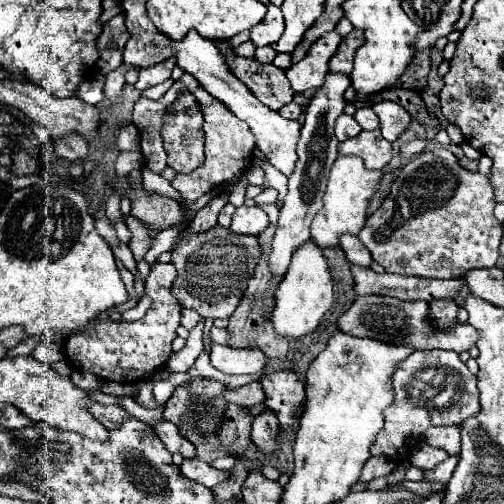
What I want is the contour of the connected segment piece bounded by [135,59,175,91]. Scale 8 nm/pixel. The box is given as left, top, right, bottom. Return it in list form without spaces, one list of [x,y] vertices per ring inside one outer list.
[[[167,59],[155,67],[147,67],[147,69],[139,69],[139,81],[135,83],[135,89],[143,91],[143,89],[149,89],[153,85],[159,85],[163,83],[165,79],[171,77],[171,71],[175,67],[175,59]]]

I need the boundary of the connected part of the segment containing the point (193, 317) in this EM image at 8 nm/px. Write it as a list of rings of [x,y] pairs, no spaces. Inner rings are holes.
[[[183,309],[183,313],[181,313],[181,325],[189,331],[189,329],[193,329],[197,323],[199,323],[199,315],[197,315],[197,311],[191,311],[191,309]]]

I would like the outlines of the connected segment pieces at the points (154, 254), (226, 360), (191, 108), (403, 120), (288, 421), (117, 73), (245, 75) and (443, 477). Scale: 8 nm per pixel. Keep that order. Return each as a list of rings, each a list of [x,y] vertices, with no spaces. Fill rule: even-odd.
[[[177,227],[159,231],[159,233],[155,235],[155,243],[153,243],[151,251],[145,255],[145,261],[147,261],[149,265],[153,265],[155,259],[157,259],[161,253],[165,253],[165,251],[169,251],[169,249],[173,247],[173,243],[175,243],[175,239],[177,239],[177,233],[179,233]]]
[[[211,343],[211,365],[227,375],[241,375],[241,373],[261,373],[267,357],[261,349],[247,351],[247,349],[231,349],[227,345]]]
[[[191,93],[179,95],[179,99],[165,111],[163,143],[167,151],[167,163],[177,173],[191,173],[203,159],[203,117],[195,97]]]
[[[379,101],[373,105],[373,111],[379,117],[381,135],[391,143],[395,143],[411,123],[411,115],[393,101]]]
[[[275,371],[261,377],[265,389],[265,405],[277,415],[281,429],[297,427],[295,413],[305,403],[305,385],[291,371]]]
[[[121,65],[121,67],[117,67],[115,71],[111,71],[111,73],[107,75],[107,81],[105,81],[105,87],[103,87],[105,99],[115,99],[115,97],[121,95],[121,89],[123,89],[123,85],[125,85],[125,73],[127,73],[129,69],[131,69],[131,67]]]
[[[215,41],[215,45],[219,47],[235,77],[241,79],[263,105],[271,107],[271,111],[279,111],[283,105],[293,101],[293,89],[287,83],[283,69],[277,69],[271,63],[261,65],[255,59],[237,57],[227,41]]]
[[[449,455],[443,463],[439,463],[439,467],[433,467],[431,471],[427,471],[425,479],[447,483],[447,481],[449,481],[449,477],[451,477],[451,473],[453,473],[453,469],[455,469],[455,465],[457,465],[457,457]]]

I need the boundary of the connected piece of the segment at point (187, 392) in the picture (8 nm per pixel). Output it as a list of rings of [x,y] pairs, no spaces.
[[[193,379],[187,385],[179,385],[173,391],[173,395],[169,397],[169,401],[165,403],[163,419],[177,425],[181,435],[185,439],[189,439],[193,445],[203,445],[203,443],[207,443],[209,437],[217,435],[217,431],[223,423],[223,415],[227,409],[227,401],[223,399],[225,389],[227,387],[223,383],[211,381],[211,379]]]

